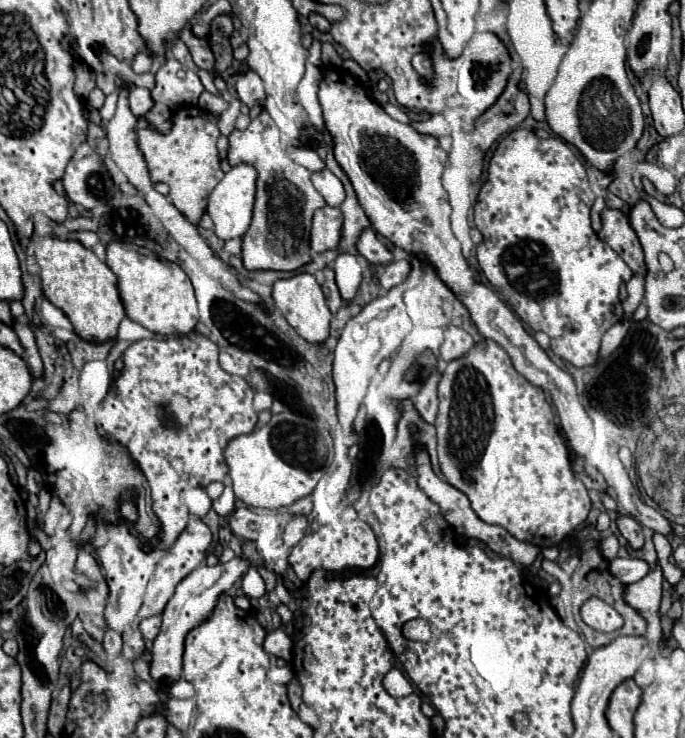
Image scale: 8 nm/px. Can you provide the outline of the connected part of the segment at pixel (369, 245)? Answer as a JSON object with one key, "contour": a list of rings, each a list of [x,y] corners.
{"contour":[[[372,228],[364,230],[358,240],[358,252],[372,264],[388,264],[394,260],[394,254],[376,238],[376,232]]]}

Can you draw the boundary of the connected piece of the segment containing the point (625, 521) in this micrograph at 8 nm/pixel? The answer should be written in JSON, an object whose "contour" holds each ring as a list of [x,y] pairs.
{"contour":[[[620,514],[620,516],[616,518],[616,526],[618,526],[620,534],[622,534],[624,538],[628,538],[628,542],[630,542],[632,548],[642,548],[642,546],[644,546],[644,536],[642,536],[642,532],[640,532],[640,524],[638,524],[632,516]]]}

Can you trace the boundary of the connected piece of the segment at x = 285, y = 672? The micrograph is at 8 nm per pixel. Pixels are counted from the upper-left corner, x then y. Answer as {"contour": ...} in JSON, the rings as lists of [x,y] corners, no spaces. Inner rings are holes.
{"contour":[[[272,666],[270,670],[268,670],[268,674],[266,674],[266,678],[270,680],[270,682],[274,682],[274,684],[288,684],[288,680],[292,680],[292,676],[294,676],[294,672],[292,672],[292,668],[290,666]]]}

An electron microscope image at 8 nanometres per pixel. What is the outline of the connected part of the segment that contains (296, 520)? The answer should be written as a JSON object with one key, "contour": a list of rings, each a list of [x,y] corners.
{"contour":[[[294,516],[288,522],[286,530],[284,530],[284,542],[286,542],[286,546],[290,546],[290,548],[296,546],[304,538],[306,530],[308,530],[308,520],[304,516]]]}

